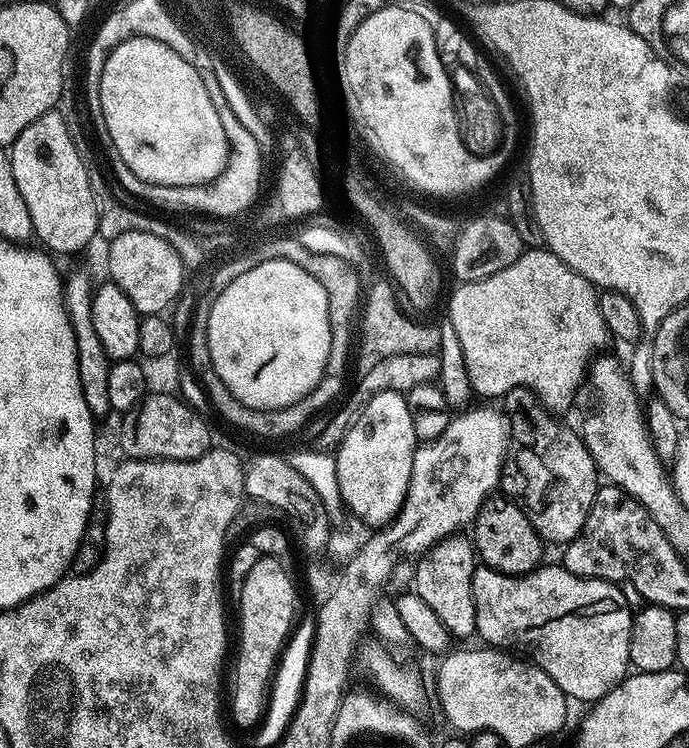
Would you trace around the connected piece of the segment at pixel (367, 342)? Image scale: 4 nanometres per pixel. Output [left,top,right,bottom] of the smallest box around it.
[358,281,441,377]

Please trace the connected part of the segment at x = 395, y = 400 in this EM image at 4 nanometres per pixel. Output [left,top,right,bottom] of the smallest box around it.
[334,391,417,530]

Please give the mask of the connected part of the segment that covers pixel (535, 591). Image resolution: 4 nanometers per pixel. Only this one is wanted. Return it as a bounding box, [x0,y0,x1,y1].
[472,566,634,702]

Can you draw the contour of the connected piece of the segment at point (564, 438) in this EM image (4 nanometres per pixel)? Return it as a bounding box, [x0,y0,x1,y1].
[499,388,598,546]

